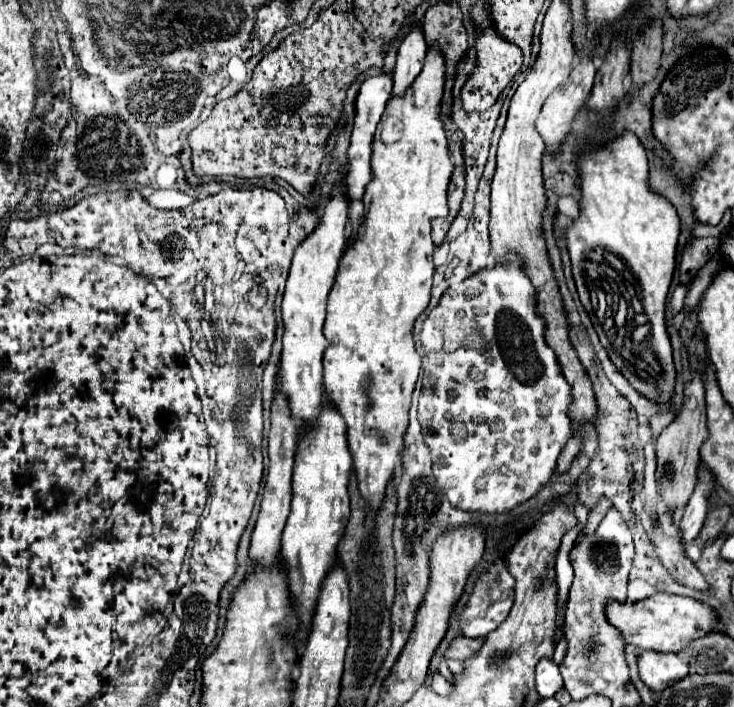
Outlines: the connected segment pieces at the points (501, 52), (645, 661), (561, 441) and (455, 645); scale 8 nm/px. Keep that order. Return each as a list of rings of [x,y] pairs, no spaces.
[[[478,1],[471,9],[471,17],[480,29],[484,31],[482,37],[476,43],[478,49],[478,67],[474,75],[468,79],[468,83],[462,89],[462,103],[466,111],[484,111],[492,107],[498,99],[498,95],[504,91],[504,87],[512,81],[512,77],[520,71],[522,67],[522,51],[516,45],[510,45],[508,41],[500,41],[500,37],[492,29],[492,19],[488,11],[484,11],[484,1]]]
[[[642,651],[638,655],[638,673],[646,687],[650,687],[652,691],[658,691],[686,677],[688,665],[674,653]]]
[[[508,253],[502,265],[486,267],[482,269],[482,273],[476,273],[474,277],[450,285],[450,289],[446,289],[446,293],[442,295],[438,307],[430,311],[428,319],[422,325],[420,341],[424,347],[426,365],[424,365],[422,393],[418,403],[418,419],[422,423],[426,445],[432,451],[432,471],[436,483],[446,493],[450,503],[462,511],[506,513],[518,507],[520,503],[528,501],[534,493],[538,493],[538,489],[544,487],[544,483],[548,483],[548,479],[556,469],[556,459],[560,451],[572,437],[570,417],[566,415],[566,409],[570,405],[570,385],[566,385],[562,371],[558,369],[558,361],[554,361],[554,353],[550,353],[550,347],[546,345],[546,341],[542,341],[542,321],[538,321],[538,315],[534,315],[534,305],[530,305],[532,299],[534,299],[534,287],[526,277],[526,273],[522,271],[522,259],[516,253]]]
[[[458,635],[458,637],[454,637],[454,641],[444,651],[444,657],[466,661],[468,657],[472,657],[472,653],[476,653],[482,647],[482,643],[484,643],[484,639],[466,639],[466,637]]]

